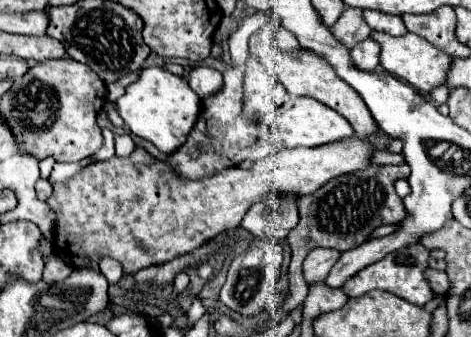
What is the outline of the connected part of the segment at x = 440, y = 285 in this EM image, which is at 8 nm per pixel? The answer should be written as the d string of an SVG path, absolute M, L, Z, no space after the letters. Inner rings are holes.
M426 267L426 269L424 269L424 277L426 277L426 281L430 283L432 291L436 291L436 293L440 293L440 295L446 295L446 291L448 291L448 287L450 287L448 277L446 277L446 271L438 271L438 269Z

